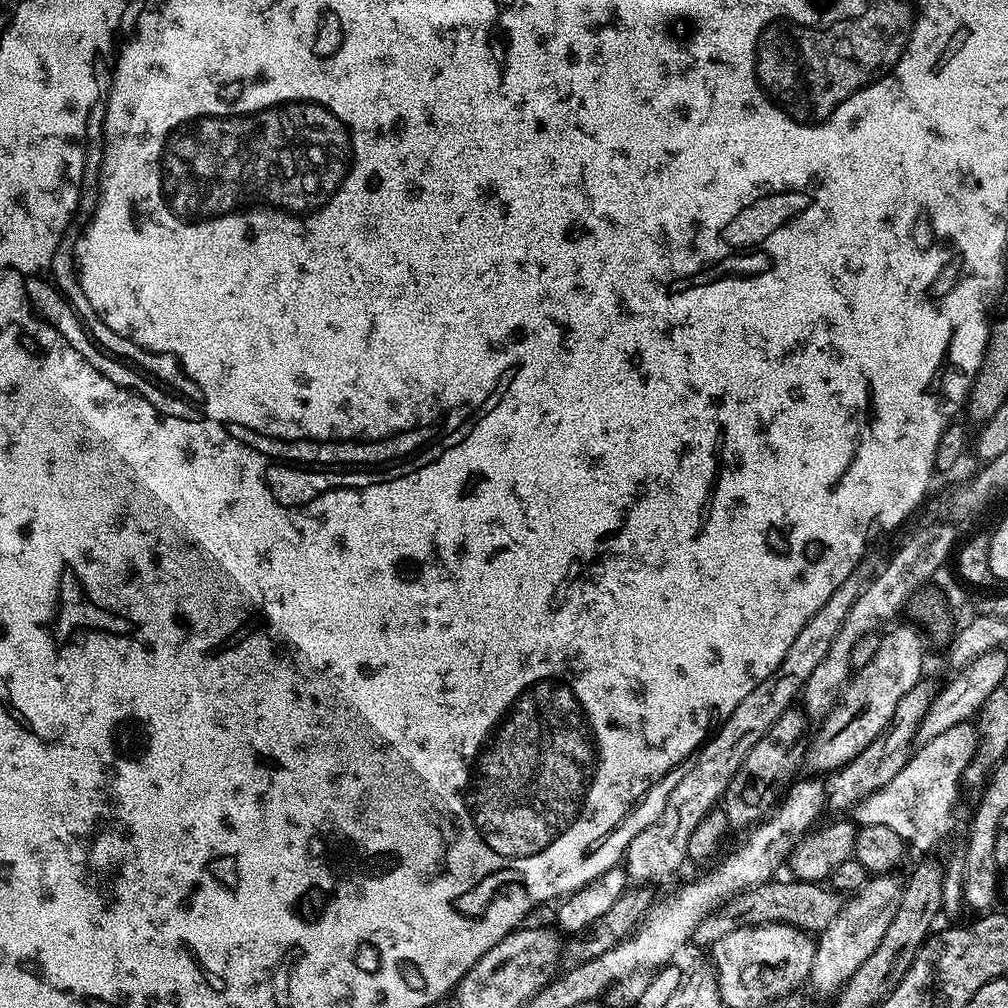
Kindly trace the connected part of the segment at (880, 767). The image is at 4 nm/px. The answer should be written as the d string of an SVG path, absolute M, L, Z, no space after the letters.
M908 706L899 708L895 720L892 721L879 741L866 746L866 750L858 753L855 759L849 761L848 764L839 769L836 775L831 777L831 779L833 778L832 781L830 779L827 781L827 807L829 809L833 808L836 812L842 812L838 814L851 813L852 809L856 808L859 803L866 798L870 798L870 794L874 794L874 790L886 786L886 782L890 782L890 778L894 778L894 774L900 769L902 757L905 755L904 750L909 745L911 747L916 739L917 719L917 713L912 713Z

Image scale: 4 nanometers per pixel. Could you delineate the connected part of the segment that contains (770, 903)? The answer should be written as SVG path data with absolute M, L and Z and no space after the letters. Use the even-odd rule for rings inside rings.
M797 878L787 879L777 879L775 882L760 884L755 890L743 892L735 900L725 904L720 911L708 916L700 923L694 937L695 943L711 946L714 942L718 942L718 938L730 934L730 930L741 927L745 921L752 926L789 924L791 928L798 928L807 934L825 932L838 918L842 907L841 893L829 890L823 883L808 883ZM747 916L748 920L744 920Z

